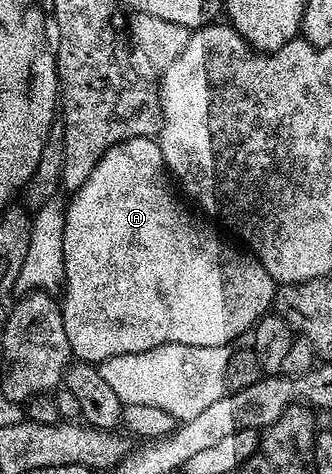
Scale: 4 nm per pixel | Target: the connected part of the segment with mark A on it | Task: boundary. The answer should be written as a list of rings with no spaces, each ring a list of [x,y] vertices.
[[[136,137],[135,139],[129,139],[123,143],[112,145],[112,149],[108,149],[104,153],[104,157],[100,157],[100,161],[96,161],[96,167],[92,169],[92,173],[88,173],[88,181],[84,181],[84,185],[80,185],[80,189],[73,192],[71,199],[74,200],[72,200],[71,203],[67,202],[65,204],[64,210],[66,212],[66,220],[64,221],[64,269],[66,270],[66,278],[64,280],[64,292],[66,291],[66,296],[61,296],[60,306],[62,309],[62,320],[64,321],[64,333],[68,333],[70,350],[75,360],[98,365],[101,364],[101,359],[114,359],[117,355],[130,355],[126,357],[142,357],[152,349],[156,349],[165,343],[179,343],[180,345],[230,345],[233,344],[232,341],[237,337],[237,335],[242,335],[245,331],[247,334],[247,332],[254,327],[255,323],[257,323],[263,315],[267,314],[267,312],[271,310],[276,294],[276,284],[272,276],[270,276],[270,274],[264,269],[264,265],[259,263],[258,260],[254,258],[253,254],[245,253],[246,255],[241,255],[236,248],[225,247],[225,245],[222,244],[221,237],[218,236],[212,228],[205,227],[202,223],[194,223],[193,217],[186,212],[185,205],[187,206],[187,204],[183,202],[181,198],[179,198],[180,200],[174,199],[173,190],[175,191],[175,188],[172,186],[171,176],[167,172],[166,162],[162,156],[162,151],[158,148],[157,138],[151,137],[145,139],[144,137]]]

